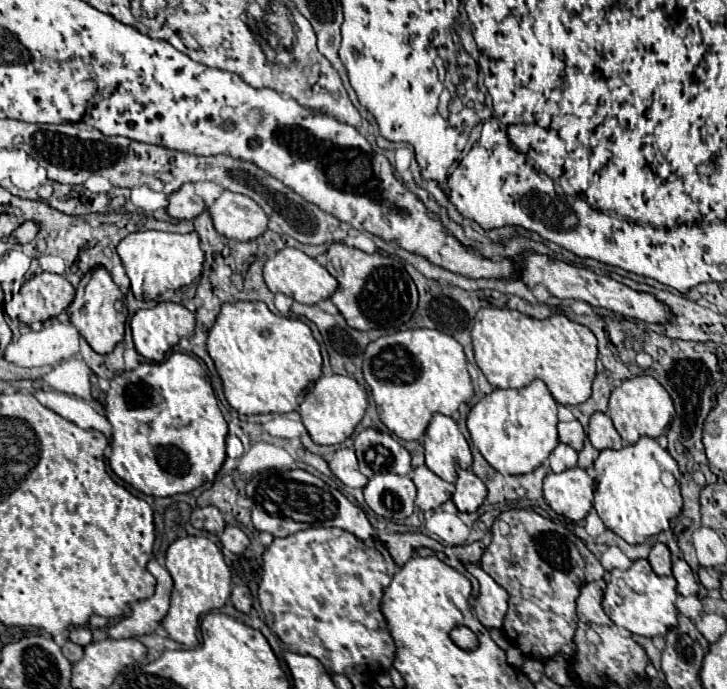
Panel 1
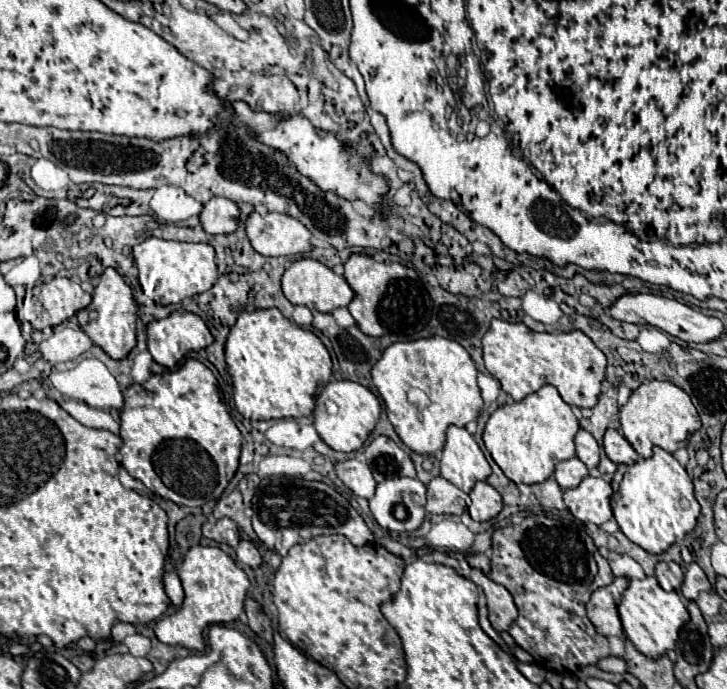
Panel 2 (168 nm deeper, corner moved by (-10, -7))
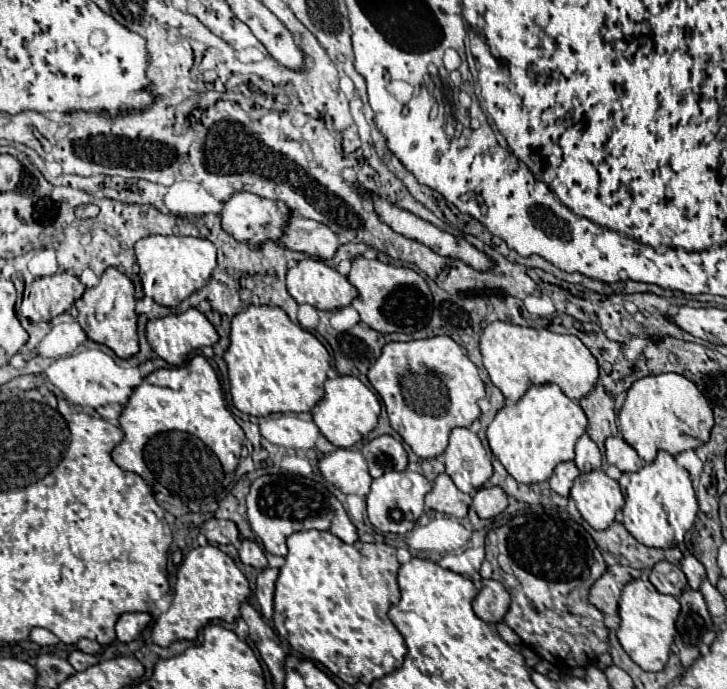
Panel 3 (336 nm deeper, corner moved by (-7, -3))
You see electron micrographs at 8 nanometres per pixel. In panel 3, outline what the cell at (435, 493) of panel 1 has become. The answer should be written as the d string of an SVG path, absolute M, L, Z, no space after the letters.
M439 474L433 482L433 490L425 496L425 506L437 512L463 518L467 516L467 508L471 504L471 496L463 494L447 474Z

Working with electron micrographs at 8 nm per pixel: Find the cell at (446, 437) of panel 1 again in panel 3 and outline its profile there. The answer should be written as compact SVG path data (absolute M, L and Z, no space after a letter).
M469 428L451 430L449 446L445 450L445 472L465 494L475 492L491 478L491 460L477 434Z

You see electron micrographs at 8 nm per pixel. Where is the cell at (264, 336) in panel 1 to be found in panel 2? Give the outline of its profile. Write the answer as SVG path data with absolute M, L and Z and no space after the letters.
M276 308L242 312L226 340L236 410L248 420L312 416L320 388L330 380L332 360L322 340L286 320Z

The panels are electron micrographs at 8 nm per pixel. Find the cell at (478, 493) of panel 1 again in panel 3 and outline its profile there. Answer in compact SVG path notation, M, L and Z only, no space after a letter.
M499 486L479 488L473 496L473 510L479 518L493 518L507 508L507 494Z

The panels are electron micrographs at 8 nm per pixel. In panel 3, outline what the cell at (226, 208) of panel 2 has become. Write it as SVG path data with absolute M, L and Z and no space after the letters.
M241 190L241 192L235 192L227 202L223 202L219 216L221 216L221 228L225 232L229 232L239 242L247 242L251 248L257 248L259 242L277 240L281 236L281 228L289 216L289 210L285 204L263 200L251 192Z

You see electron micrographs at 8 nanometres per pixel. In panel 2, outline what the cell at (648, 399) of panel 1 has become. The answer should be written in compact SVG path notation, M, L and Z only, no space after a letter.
M648 380L640 384L630 400L620 408L620 426L632 448L642 458L650 458L654 446L660 446L666 452L676 452L678 448L688 446L690 436L702 426L702 422L690 396L682 388L668 380Z

